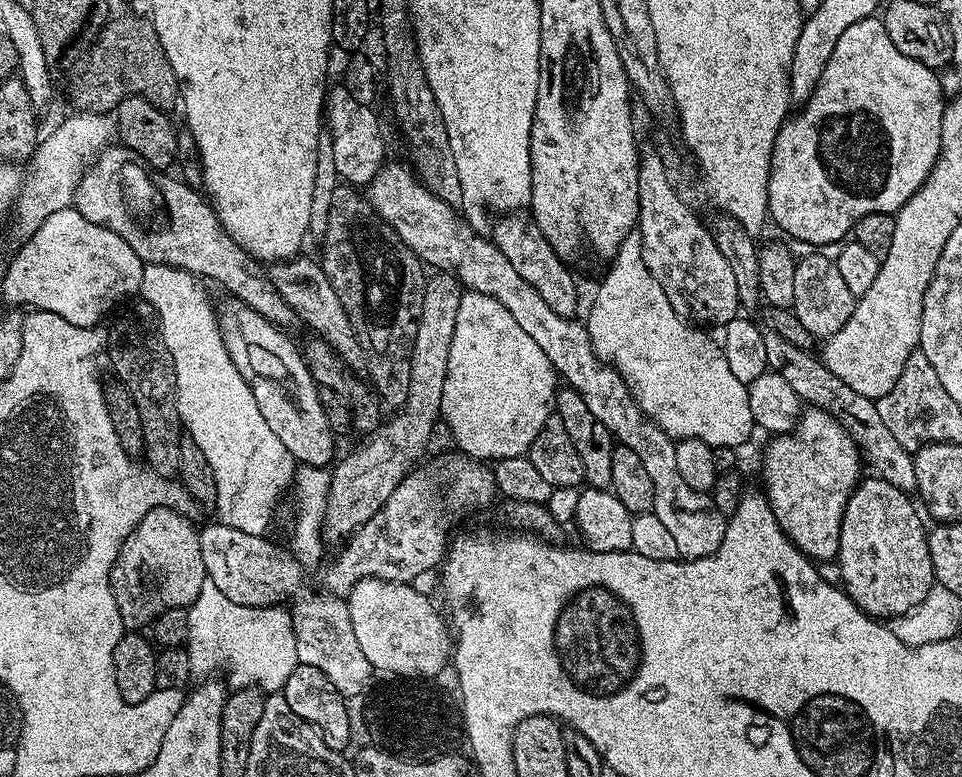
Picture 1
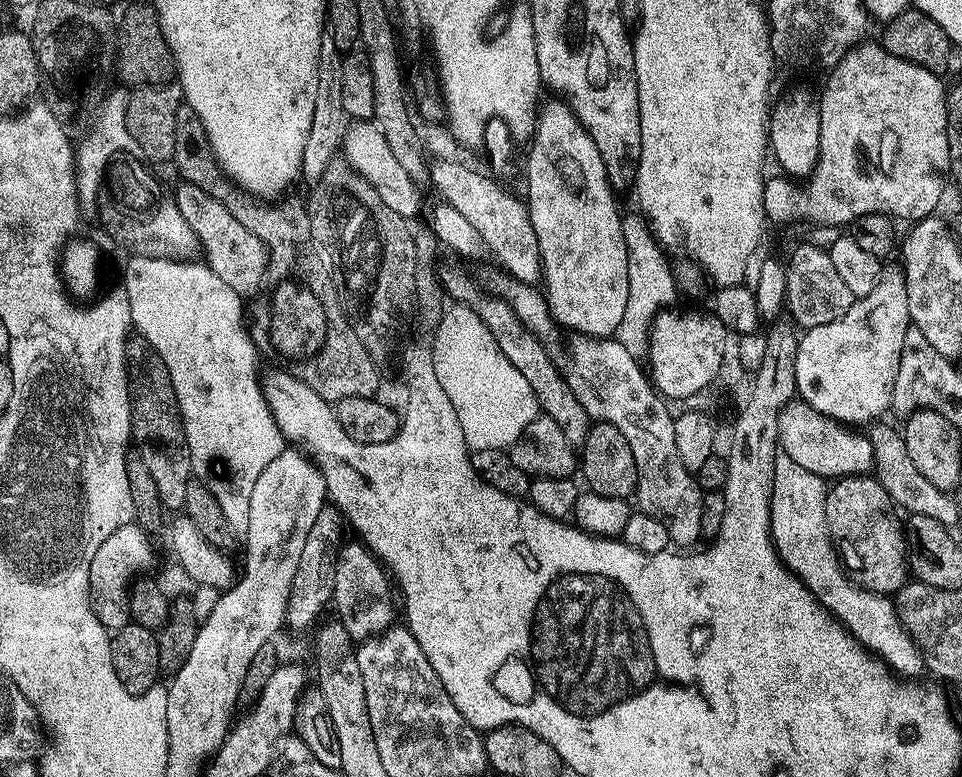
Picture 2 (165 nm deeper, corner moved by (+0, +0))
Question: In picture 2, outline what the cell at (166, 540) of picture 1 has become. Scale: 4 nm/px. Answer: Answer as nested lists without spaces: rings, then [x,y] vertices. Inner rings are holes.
[[[133,522],[114,530],[114,534],[110,534],[110,538],[106,538],[102,546],[98,546],[98,554],[94,554],[94,562],[90,562],[88,601],[92,607],[92,613],[109,633],[115,634],[118,629],[130,622],[128,589],[133,578],[143,573],[147,569],[144,567],[151,562],[151,544],[153,543],[150,537]]]

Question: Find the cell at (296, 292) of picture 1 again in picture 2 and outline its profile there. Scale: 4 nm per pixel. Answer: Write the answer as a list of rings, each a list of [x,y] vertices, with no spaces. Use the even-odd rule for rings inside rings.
[[[183,182],[177,185],[175,204],[182,218],[186,218],[186,226],[196,236],[199,251],[202,256],[204,252],[203,259],[208,268],[214,270],[214,274],[218,274],[218,278],[222,278],[222,282],[226,282],[226,286],[230,286],[230,290],[242,298],[255,297],[261,291],[260,283],[266,280],[268,258],[264,244],[254,238],[254,234],[250,234],[250,230],[246,230],[246,226],[242,226],[242,222],[238,222],[238,218],[234,218],[226,206],[222,206],[222,202],[210,198],[206,190]]]

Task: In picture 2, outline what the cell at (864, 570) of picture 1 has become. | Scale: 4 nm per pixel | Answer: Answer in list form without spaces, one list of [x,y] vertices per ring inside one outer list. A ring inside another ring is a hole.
[[[871,475],[845,476],[829,487],[826,498],[826,526],[830,530],[845,572],[861,588],[881,594],[894,594],[909,579],[904,550],[904,529],[890,494]]]

